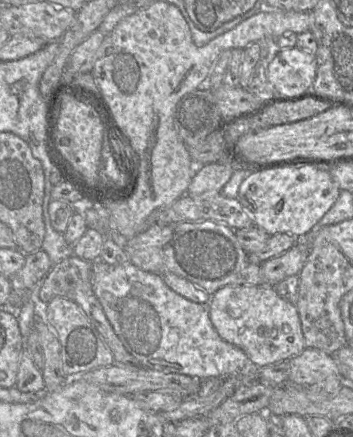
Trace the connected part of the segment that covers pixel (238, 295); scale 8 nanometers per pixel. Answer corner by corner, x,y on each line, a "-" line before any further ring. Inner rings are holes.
227,285
211,296
208,305
219,336
241,348
257,368
290,359
305,349
296,307
281,298
272,285

